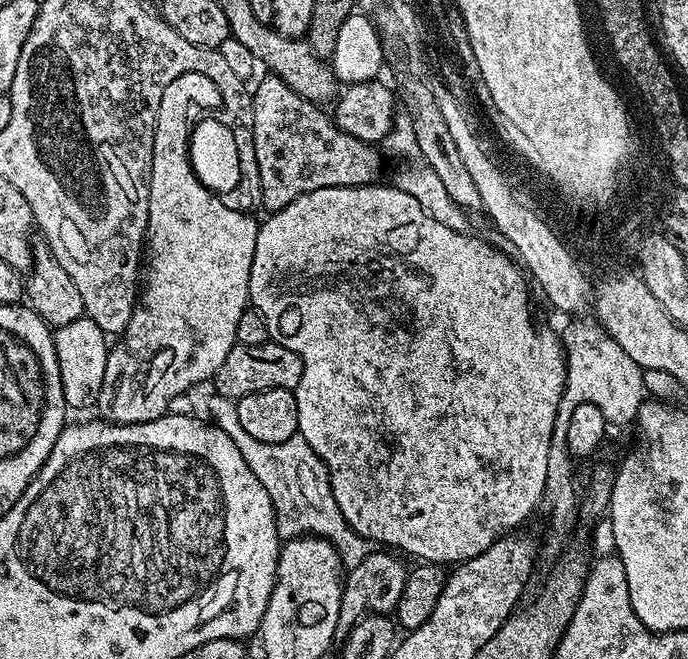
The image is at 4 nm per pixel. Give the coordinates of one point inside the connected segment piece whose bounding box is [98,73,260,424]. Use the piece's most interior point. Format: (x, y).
(199, 250)

